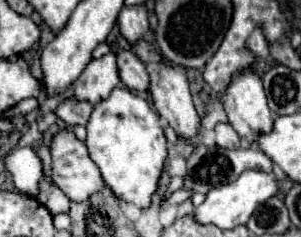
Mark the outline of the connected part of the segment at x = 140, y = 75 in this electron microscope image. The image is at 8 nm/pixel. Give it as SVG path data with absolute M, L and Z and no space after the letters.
M131 50L117 52L117 64L121 82L125 86L133 90L149 90L149 74L145 70L145 64Z

